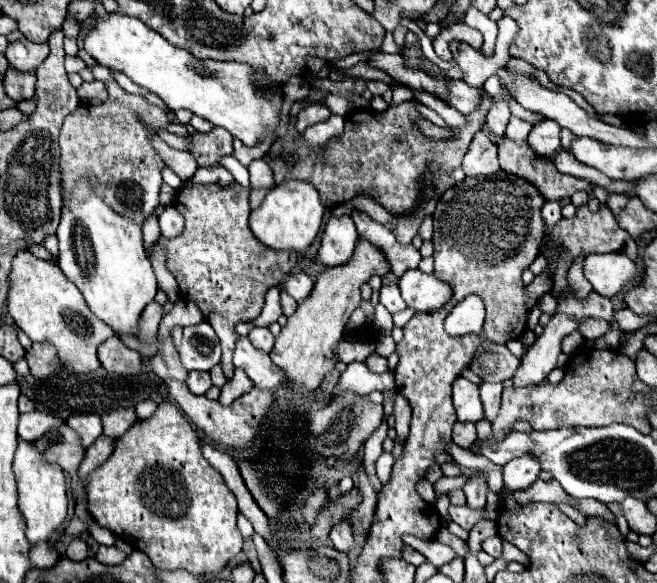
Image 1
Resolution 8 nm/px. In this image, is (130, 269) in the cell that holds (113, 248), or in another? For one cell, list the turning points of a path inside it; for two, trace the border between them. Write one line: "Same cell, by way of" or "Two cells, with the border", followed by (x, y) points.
Same cell, by way of (120, 259)

